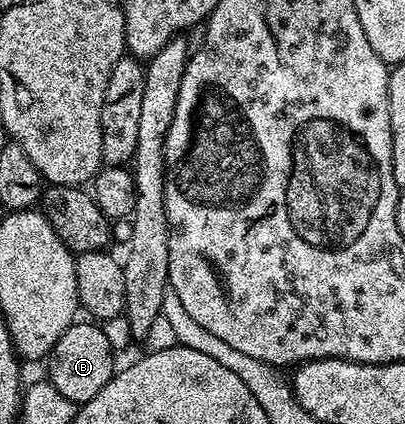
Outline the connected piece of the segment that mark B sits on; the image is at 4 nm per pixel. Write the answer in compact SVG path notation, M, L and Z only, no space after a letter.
M78 320L70 325L67 331L63 331L59 343L55 343L47 361L49 384L54 385L59 395L74 403L84 403L99 395L99 391L103 391L103 387L112 379L115 372L115 366L113 366L115 351L107 339L104 328L100 324L84 320Z

